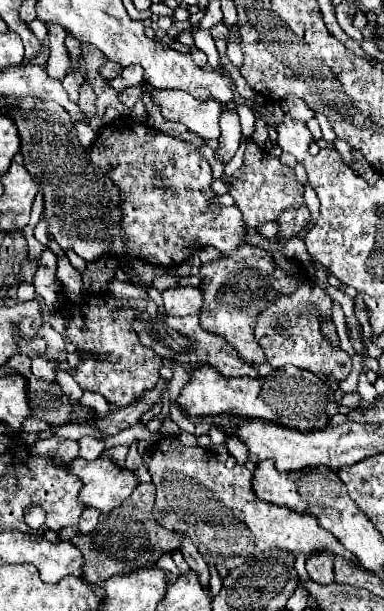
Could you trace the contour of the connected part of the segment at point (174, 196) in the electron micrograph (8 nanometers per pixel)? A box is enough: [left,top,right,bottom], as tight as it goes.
[90,117,248,269]

